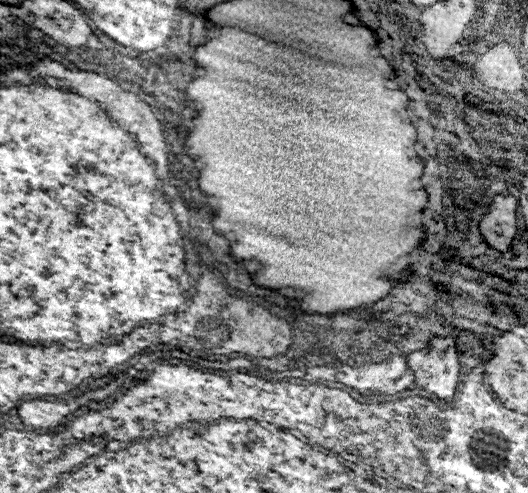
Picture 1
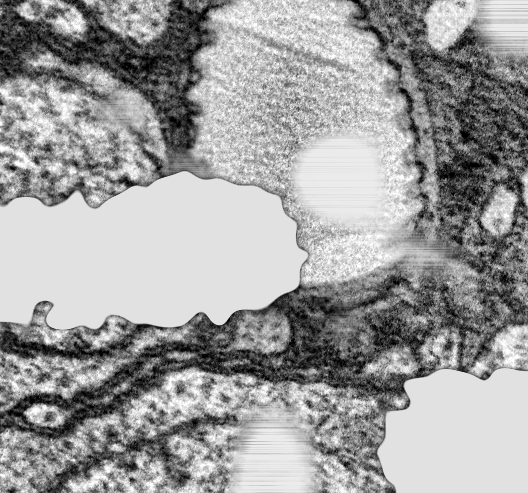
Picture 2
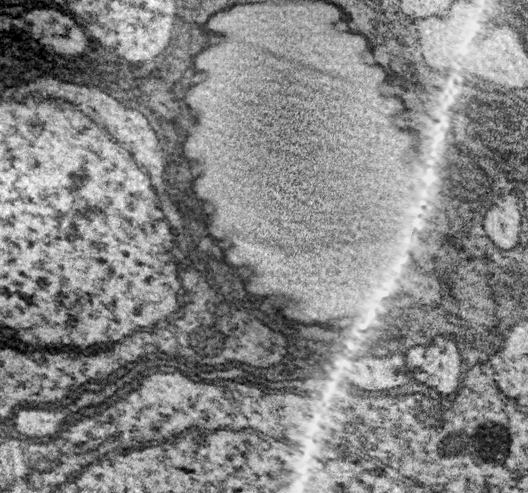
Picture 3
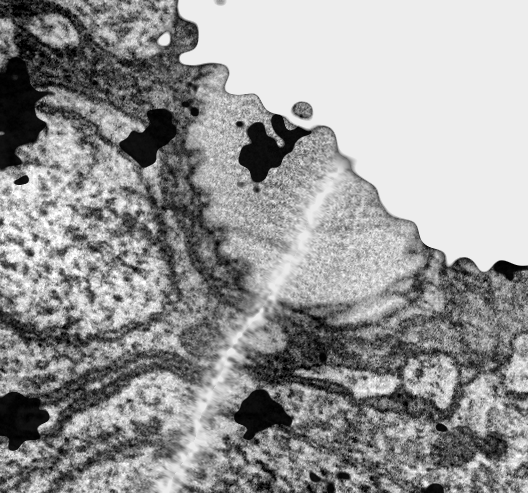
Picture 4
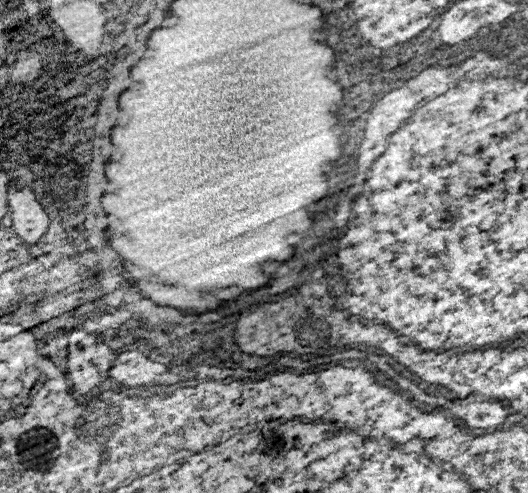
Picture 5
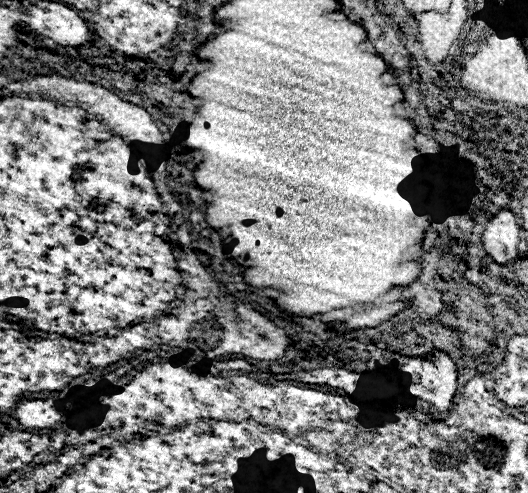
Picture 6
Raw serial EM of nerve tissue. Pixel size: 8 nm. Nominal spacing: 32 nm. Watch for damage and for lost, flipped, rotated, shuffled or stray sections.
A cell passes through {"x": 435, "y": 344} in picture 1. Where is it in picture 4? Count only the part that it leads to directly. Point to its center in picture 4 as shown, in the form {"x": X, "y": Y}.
{"x": 434, "y": 376}

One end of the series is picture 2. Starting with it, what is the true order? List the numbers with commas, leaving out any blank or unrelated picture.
2, 5, 1, 3, 6, 4

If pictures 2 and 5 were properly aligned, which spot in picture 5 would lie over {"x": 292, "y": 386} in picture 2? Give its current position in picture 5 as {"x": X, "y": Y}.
{"x": 235, "y": 386}

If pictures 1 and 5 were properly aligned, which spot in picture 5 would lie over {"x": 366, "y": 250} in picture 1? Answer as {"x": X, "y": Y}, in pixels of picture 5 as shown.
{"x": 161, "y": 250}

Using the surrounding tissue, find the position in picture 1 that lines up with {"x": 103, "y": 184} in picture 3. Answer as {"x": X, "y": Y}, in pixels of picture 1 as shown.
{"x": 106, "y": 175}

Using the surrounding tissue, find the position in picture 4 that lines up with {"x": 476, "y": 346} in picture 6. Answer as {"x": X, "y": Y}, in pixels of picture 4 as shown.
{"x": 479, "y": 340}

